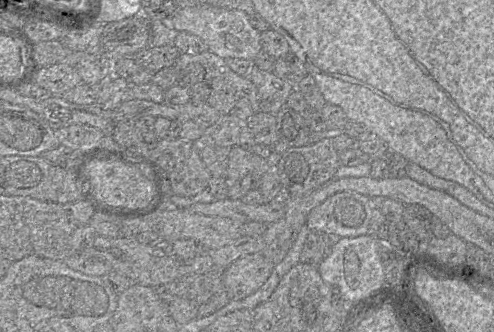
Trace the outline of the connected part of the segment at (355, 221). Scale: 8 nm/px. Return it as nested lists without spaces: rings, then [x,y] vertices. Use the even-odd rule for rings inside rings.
[[[341,191],[328,197],[308,214],[306,226],[311,231],[324,232],[336,237],[376,236],[380,241],[385,216],[376,209],[370,197],[355,191]]]

